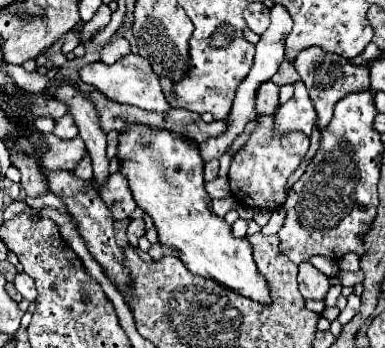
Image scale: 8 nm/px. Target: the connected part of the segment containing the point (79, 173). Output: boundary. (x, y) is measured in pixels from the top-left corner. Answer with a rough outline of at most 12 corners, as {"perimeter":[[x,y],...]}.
{"perimeter":[[88,153],[73,173],[78,178],[94,178],[92,162]]}

